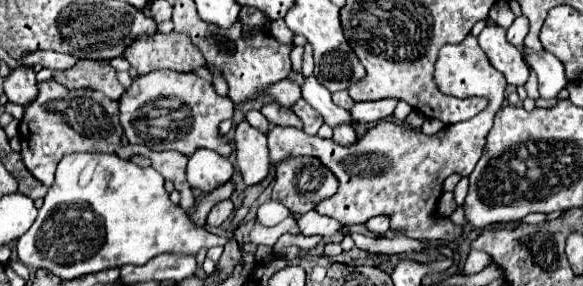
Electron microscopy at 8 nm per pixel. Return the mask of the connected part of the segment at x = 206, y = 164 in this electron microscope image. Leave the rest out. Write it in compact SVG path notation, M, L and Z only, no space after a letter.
M199 148L187 162L187 182L191 188L199 188L205 194L213 188L225 184L233 176L233 166L229 158L219 156L207 148Z

